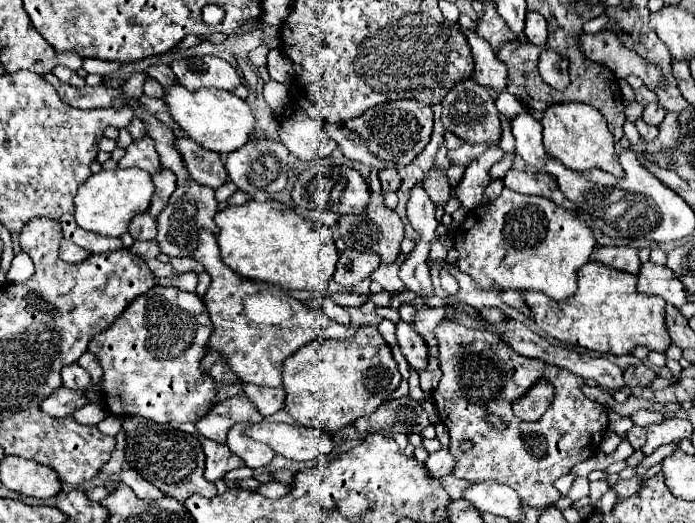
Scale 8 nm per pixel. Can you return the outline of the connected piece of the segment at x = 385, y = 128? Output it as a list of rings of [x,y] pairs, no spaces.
[[[403,99],[403,101],[393,101],[393,103],[383,103],[373,109],[369,109],[365,115],[349,119],[345,123],[351,131],[359,133],[373,155],[379,159],[391,161],[395,165],[409,165],[429,143],[431,139],[431,129],[433,129],[433,111],[429,105],[415,101],[415,99]]]

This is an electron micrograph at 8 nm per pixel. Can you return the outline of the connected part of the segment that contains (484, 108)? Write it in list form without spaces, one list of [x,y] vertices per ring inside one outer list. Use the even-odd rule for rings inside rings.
[[[473,77],[455,83],[451,91],[445,95],[445,99],[441,101],[441,105],[443,105],[441,119],[443,119],[445,129],[465,139],[467,143],[491,145],[501,139],[501,123],[499,123],[499,111],[495,107],[495,101],[489,95],[489,91],[483,85],[479,85]]]

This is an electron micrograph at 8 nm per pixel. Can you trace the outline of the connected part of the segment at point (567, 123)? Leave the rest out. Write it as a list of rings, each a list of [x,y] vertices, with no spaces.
[[[559,103],[549,107],[549,111],[545,111],[541,125],[543,125],[543,143],[549,159],[561,161],[565,167],[579,173],[591,169],[603,169],[617,177],[625,175],[623,167],[617,161],[613,135],[609,135],[607,123],[603,115],[597,113],[597,109],[585,107],[583,103]]]

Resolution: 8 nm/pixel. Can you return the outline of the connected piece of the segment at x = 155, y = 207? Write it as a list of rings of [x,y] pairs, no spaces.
[[[163,167],[161,171],[157,171],[157,173],[153,173],[151,177],[153,177],[153,185],[155,185],[155,195],[153,195],[153,199],[151,199],[149,213],[151,213],[153,217],[157,217],[157,215],[163,211],[163,207],[167,205],[171,193],[175,191],[175,187],[177,187],[177,177],[173,175],[173,171],[169,171],[169,169],[165,169],[165,167]]]

